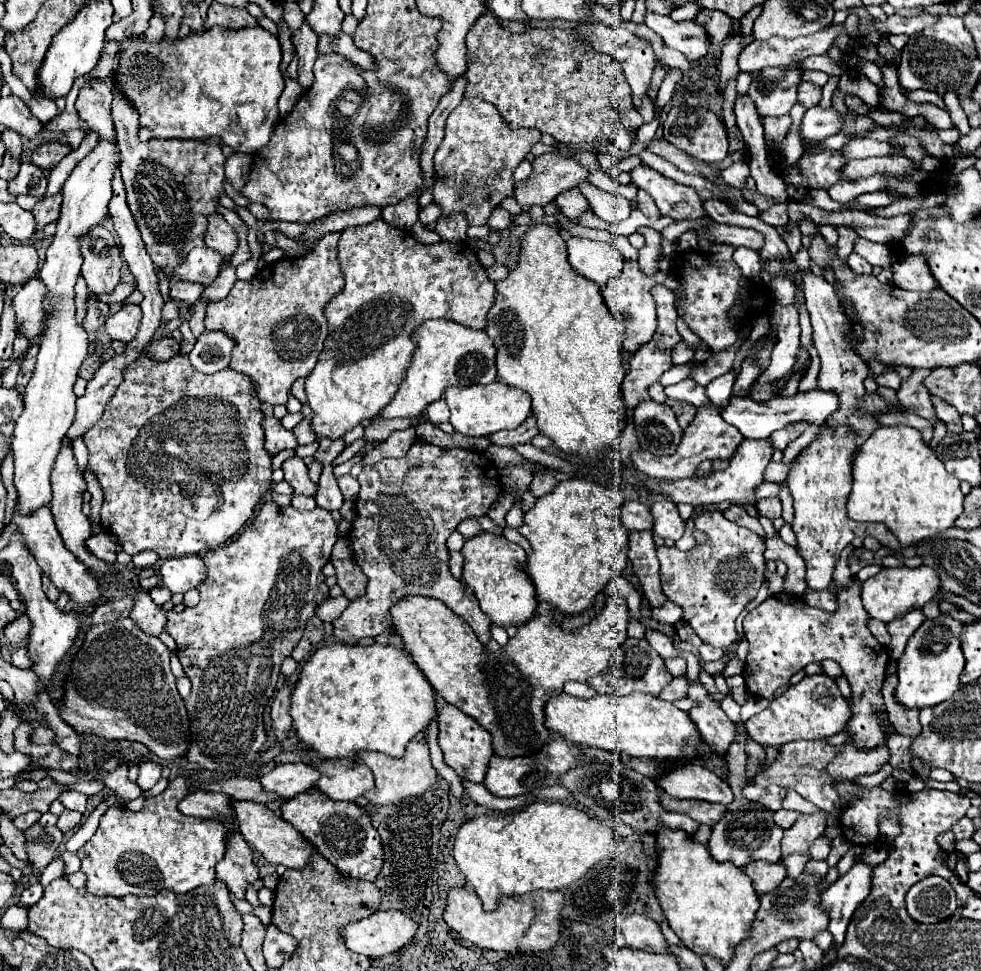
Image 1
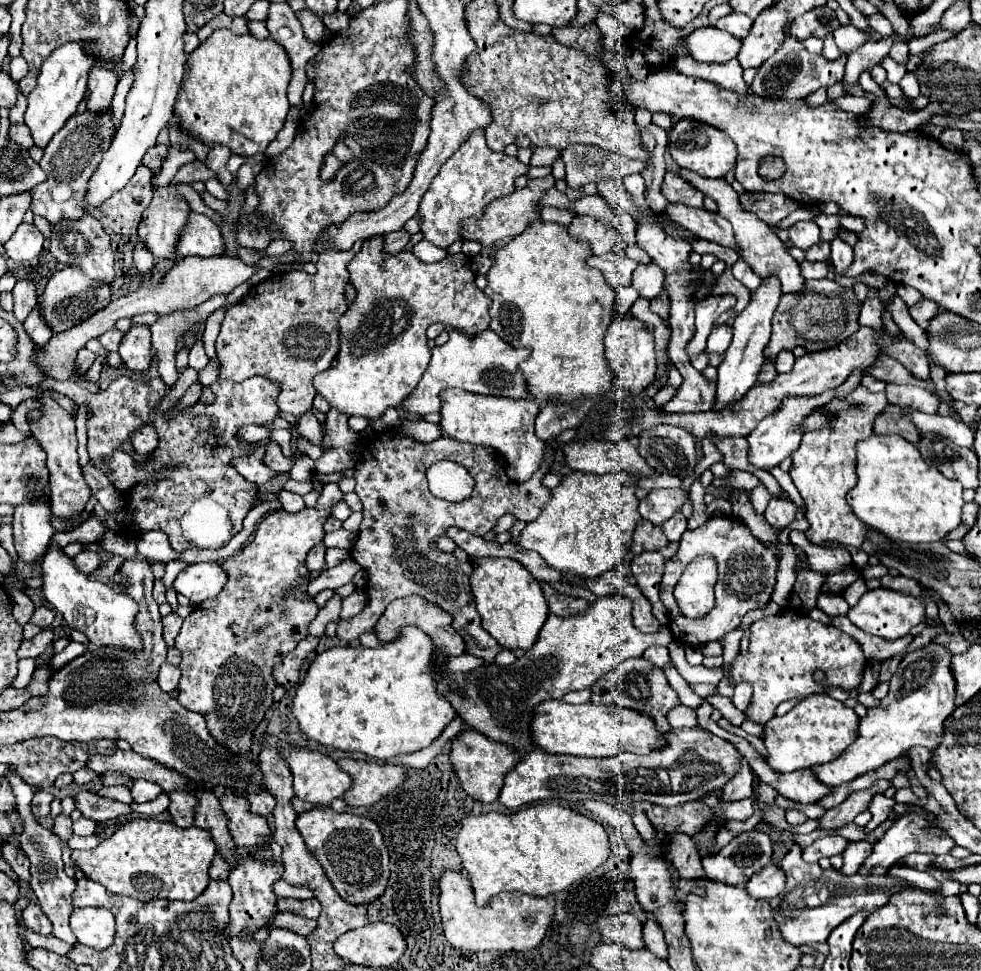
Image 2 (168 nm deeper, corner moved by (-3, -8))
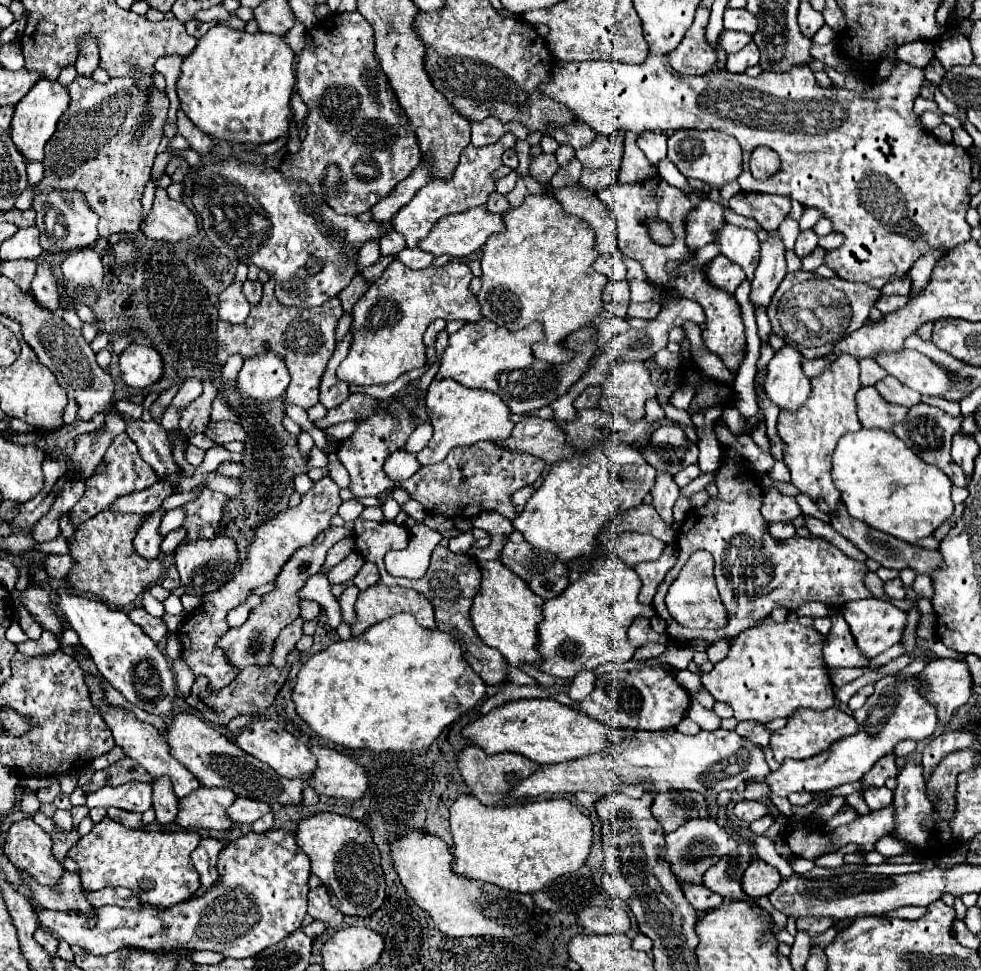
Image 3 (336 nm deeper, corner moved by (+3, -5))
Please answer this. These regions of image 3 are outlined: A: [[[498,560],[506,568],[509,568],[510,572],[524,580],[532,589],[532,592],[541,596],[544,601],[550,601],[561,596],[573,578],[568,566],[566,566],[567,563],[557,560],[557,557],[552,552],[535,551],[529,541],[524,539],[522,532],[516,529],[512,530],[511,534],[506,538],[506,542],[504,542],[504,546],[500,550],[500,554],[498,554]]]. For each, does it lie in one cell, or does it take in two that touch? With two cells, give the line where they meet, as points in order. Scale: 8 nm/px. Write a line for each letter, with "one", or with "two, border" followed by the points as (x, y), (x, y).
A: one

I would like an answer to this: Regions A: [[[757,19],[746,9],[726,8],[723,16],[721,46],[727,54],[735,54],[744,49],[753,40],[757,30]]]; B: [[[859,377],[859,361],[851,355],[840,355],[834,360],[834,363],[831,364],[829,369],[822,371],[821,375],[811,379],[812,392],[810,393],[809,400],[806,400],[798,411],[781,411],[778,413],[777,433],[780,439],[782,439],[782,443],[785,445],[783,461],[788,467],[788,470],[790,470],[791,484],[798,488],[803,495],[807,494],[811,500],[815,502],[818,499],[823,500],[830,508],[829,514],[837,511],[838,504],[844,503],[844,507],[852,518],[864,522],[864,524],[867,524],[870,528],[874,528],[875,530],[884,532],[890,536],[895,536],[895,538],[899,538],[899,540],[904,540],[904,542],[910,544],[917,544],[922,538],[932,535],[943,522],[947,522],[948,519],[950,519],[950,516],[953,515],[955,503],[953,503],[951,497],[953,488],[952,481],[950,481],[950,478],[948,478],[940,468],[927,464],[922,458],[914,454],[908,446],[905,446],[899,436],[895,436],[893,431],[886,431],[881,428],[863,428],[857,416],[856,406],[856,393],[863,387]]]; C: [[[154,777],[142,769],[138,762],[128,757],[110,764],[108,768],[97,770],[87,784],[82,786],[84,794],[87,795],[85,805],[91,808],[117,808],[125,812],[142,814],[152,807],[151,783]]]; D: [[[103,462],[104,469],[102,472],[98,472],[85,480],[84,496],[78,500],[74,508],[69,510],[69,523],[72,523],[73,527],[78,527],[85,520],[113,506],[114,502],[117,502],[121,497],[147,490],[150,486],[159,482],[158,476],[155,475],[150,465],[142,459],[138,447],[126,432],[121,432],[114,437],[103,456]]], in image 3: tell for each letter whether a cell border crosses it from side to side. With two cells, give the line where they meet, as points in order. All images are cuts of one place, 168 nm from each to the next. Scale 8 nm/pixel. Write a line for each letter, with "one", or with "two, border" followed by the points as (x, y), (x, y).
A: two, border (724, 30), (733, 29), (752, 35)
B: two, border (862, 428), (844, 433), (831, 454), (830, 475), (840, 493), (841, 502)
C: two, border (150, 784), (143, 781), (127, 781), (117, 785), (105, 785), (87, 795)
D: one

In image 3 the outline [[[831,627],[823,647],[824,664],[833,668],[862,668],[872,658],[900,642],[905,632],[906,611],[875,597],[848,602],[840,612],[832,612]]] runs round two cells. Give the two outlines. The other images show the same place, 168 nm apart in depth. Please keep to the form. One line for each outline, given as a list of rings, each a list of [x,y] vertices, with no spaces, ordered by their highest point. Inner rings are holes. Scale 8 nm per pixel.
[[[871,597],[848,602],[841,608],[840,613],[845,618],[850,633],[854,636],[858,650],[868,659],[876,658],[878,654],[900,642],[902,633],[905,632],[906,611],[903,612],[882,599]]]
[[[832,612],[831,627],[823,647],[824,664],[833,668],[862,668],[869,665],[871,659],[865,658],[858,650],[854,636],[840,612]]]

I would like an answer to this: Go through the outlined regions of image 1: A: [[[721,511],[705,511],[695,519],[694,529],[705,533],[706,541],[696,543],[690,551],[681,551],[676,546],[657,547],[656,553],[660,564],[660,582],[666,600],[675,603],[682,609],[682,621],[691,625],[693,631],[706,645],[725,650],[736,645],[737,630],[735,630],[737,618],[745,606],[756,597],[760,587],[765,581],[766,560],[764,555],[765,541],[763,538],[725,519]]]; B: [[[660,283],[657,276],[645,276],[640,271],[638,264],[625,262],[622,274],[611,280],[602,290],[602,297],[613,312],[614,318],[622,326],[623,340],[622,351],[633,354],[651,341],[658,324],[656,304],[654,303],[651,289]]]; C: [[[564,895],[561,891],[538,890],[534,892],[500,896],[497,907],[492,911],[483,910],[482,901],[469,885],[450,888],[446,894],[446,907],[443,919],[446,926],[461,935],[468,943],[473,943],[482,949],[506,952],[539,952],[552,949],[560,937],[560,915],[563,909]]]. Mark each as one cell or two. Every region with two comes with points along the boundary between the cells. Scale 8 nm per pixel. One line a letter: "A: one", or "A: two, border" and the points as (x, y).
A: one
B: one
C: one

